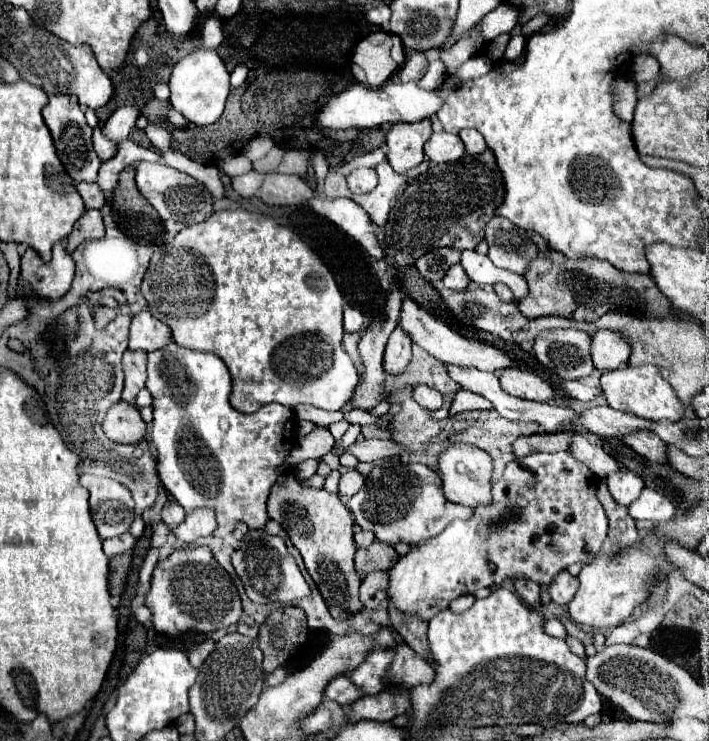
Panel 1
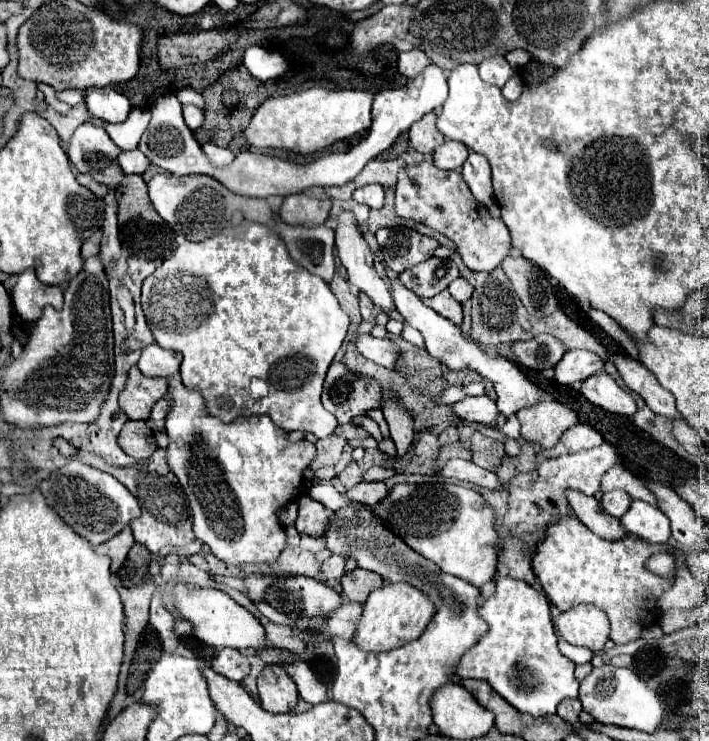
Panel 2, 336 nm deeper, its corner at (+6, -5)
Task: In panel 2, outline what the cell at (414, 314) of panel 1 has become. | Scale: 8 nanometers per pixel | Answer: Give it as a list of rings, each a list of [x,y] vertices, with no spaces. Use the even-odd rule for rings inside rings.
[[[341,213],[335,221],[335,245],[337,245],[337,253],[339,253],[339,259],[341,263],[345,265],[347,269],[347,275],[349,275],[349,283],[357,285],[359,291],[363,291],[375,307],[383,309],[383,311],[393,311],[395,309],[395,303],[393,303],[393,297],[389,293],[389,287],[387,283],[377,275],[375,267],[373,267],[373,255],[369,251],[369,245],[367,241],[363,239],[357,223],[355,223],[355,217],[351,213]]]

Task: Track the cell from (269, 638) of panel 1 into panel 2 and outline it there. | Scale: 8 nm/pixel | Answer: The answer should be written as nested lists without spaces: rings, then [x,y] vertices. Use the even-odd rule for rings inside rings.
[[[265,665],[257,677],[259,699],[265,711],[269,713],[289,713],[297,705],[297,685],[287,677],[285,667]]]

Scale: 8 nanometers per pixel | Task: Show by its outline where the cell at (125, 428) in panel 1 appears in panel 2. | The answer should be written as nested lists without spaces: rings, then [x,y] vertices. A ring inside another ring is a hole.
[[[129,419],[123,425],[123,429],[117,437],[117,443],[127,455],[131,455],[135,459],[147,459],[157,449],[153,431],[147,427],[147,423],[145,421],[133,421],[133,419]]]

